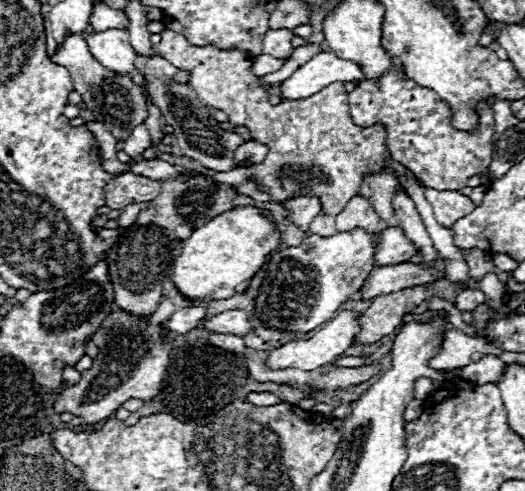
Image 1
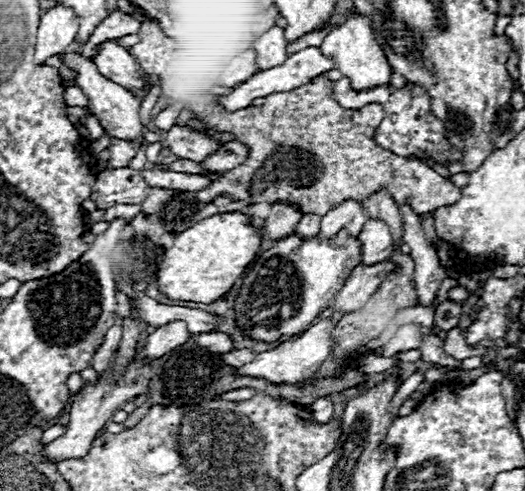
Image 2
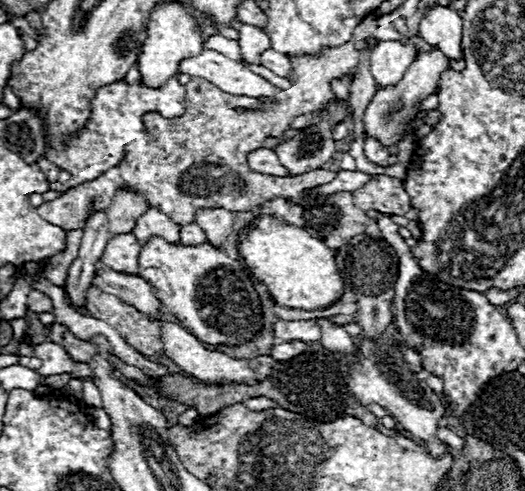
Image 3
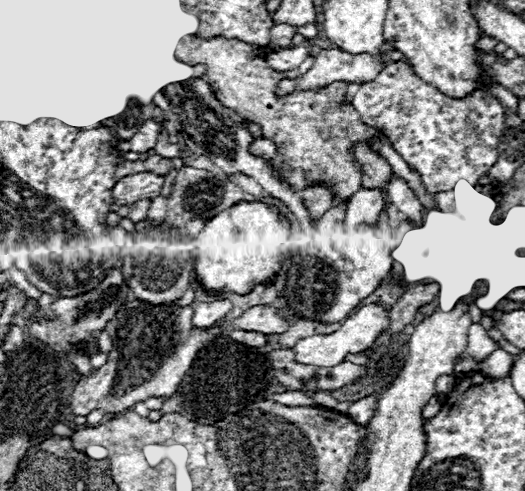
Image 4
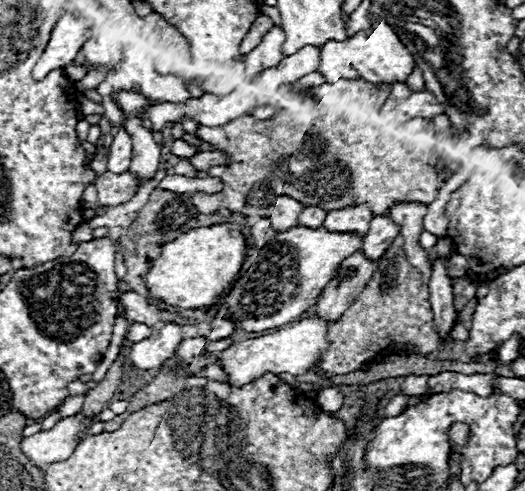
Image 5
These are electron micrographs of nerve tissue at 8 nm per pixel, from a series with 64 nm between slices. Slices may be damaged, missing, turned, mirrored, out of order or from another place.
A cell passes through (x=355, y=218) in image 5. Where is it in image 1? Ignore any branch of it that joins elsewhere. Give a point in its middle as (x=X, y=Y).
(x=359, y=214)

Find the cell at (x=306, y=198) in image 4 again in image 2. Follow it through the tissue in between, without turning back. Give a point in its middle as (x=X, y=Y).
(x=282, y=222)

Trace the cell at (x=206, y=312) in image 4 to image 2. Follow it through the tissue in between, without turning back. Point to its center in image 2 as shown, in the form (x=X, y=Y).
(x=176, y=334)

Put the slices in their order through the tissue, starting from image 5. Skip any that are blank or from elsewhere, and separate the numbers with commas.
5, 2, 3, 1, 4

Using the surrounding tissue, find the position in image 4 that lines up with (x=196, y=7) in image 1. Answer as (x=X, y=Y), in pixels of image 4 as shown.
(x=204, y=6)

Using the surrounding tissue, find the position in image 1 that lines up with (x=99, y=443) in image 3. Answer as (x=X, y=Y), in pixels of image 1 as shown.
(x=414, y=438)

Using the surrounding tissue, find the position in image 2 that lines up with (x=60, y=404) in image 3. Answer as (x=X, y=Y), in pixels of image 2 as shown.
(x=447, y=387)

